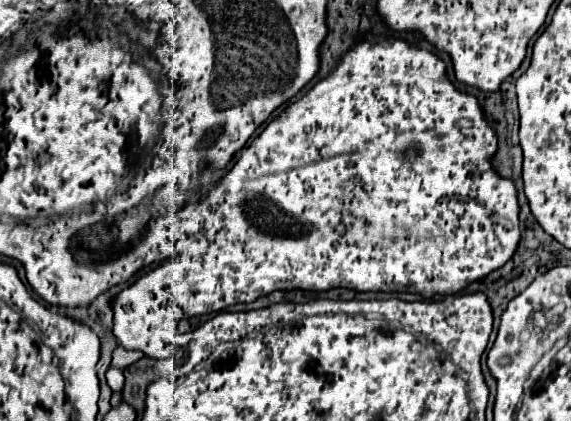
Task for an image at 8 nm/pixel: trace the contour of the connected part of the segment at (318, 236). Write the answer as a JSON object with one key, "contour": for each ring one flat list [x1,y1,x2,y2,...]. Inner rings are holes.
{"contour":[[367,33,360,42,357,42,357,44,351,46,347,52,341,54,337,66,331,70,331,74,329,74,327,78,323,78,321,82,317,82,317,84,315,84,301,100,289,104,279,116,275,116,275,118,267,124,267,128,265,128,265,130,263,130,263,132,261,132,261,134,259,134,259,136,257,136,257,138,241,152,241,158,237,160,237,164,235,164,235,166,233,166,233,168,231,168,231,170,215,184,213,190,209,190,209,192,207,192,205,196,201,196,199,200,187,202,187,206,181,210,181,214,177,214,177,222,179,222,177,228,181,228,181,224,183,224,183,228,195,228,195,238,193,238,193,242,187,244,187,246,183,248,183,252,181,252,177,258,169,258,169,260,163,262,159,268,147,272,145,276,141,276,135,284,131,284,129,288,125,288,125,290,115,298,115,302,113,302,113,334,115,334,115,338,119,340,119,344,121,344,125,350,139,350,139,352,143,352,145,356,157,358,157,360,159,360,159,358,167,358,167,356,165,356,165,350,157,350,157,348,163,348,165,340,171,340,171,338,175,336,177,322,179,322,181,318,191,318,191,316,199,316,199,314,221,312,221,310,225,310,227,306,241,304,241,302,243,302,243,304,255,302,259,296,267,296,267,294,271,294,271,292,275,292,275,290,315,290,315,292,319,292,319,290,331,290,331,288,351,288,351,290,357,290,357,292,413,292,413,294,419,294,419,296,423,296,423,298,433,298,433,296,437,296,437,294,439,294,439,296,445,296,445,294,457,294,457,292,461,292,463,288,467,288,471,282,485,278,487,274,491,274,493,270,497,270,497,268,501,268,505,262,509,262,509,260,513,258,517,246,519,246,519,240,521,240,517,188,515,188,515,184,513,184,509,178,501,178,501,176,497,174,497,170,491,166,491,158,495,156,495,146,497,146,497,134,495,134,495,130,491,128,491,124,487,122,481,104,477,102,477,98,475,98,473,94,467,94,467,92,463,92,463,90,457,90,457,88,451,84,451,80,447,78,447,66,445,66,445,62,443,62,437,54,433,54,433,52,429,52,429,50,425,50,425,48,417,48,417,46,413,46,413,44,407,44,407,42,395,39,394,37,383,36,383,34,375,35]]}

